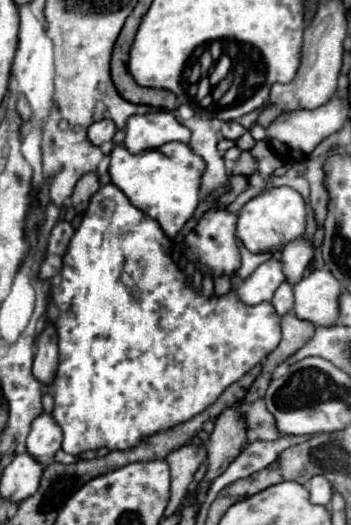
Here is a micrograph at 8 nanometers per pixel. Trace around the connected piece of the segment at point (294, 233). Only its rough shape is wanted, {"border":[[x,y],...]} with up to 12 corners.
{"border":[[292,188],[252,198],[236,234],[250,252],[302,238],[306,204]]}

